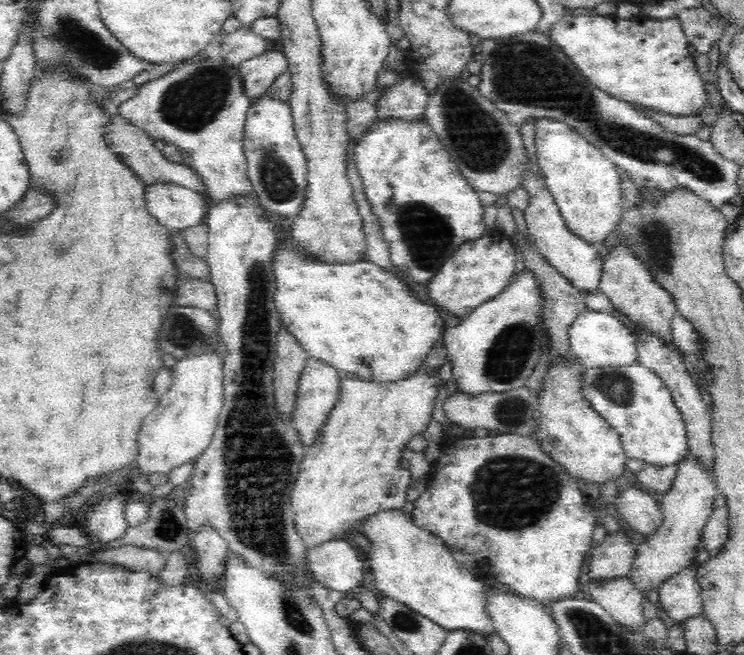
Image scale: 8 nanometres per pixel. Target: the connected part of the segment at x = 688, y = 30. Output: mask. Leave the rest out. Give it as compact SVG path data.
M706 8L682 9L679 14L684 33L697 53L708 53L714 44L724 36L726 22L717 20Z

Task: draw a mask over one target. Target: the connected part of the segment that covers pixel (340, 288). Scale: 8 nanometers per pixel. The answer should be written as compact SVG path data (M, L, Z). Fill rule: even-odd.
M289 242L286 245L284 243L278 244L278 253L275 254L275 258L278 259L278 262L275 264L275 271L279 285L275 301L280 312L279 318L291 330L291 333L296 335L300 344L306 349L308 356L324 362L325 365L332 367L332 369L340 374L345 374L345 376L354 377L354 379L376 385L384 385L396 384L414 377L419 372L419 368L425 366L426 358L428 358L428 354L434 348L445 347L443 336L447 329L445 325L446 314L432 304L432 302L422 301L413 296L412 292L410 292L410 287L404 281L404 275L398 278L396 274L392 274L386 268L368 260L342 265L315 264L315 262L301 260L300 257L296 256L296 253L292 253L288 249L288 245Z

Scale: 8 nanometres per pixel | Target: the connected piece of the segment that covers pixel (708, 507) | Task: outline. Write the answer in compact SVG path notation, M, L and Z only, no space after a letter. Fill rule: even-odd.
M692 455L677 467L675 483L660 502L663 517L660 527L648 537L636 541L633 558L630 559L629 583L642 598L652 590L659 591L668 582L678 578L680 573L687 572L692 564L696 564L704 528L713 514L714 497L718 491L704 469L694 461Z

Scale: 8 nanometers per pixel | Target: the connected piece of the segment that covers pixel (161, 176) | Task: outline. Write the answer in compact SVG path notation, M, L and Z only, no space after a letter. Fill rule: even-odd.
M118 114L109 116L106 119L106 126L104 126L104 146L108 146L108 152L114 153L118 157L118 161L124 164L127 170L130 170L133 175L144 185L149 183L156 183L167 181L168 183L175 183L179 186L190 187L192 190L197 190L203 193L200 180L197 179L193 170L186 165L172 163L164 158L164 155L158 151L154 146L154 140L149 137L141 128L132 126L124 118Z

